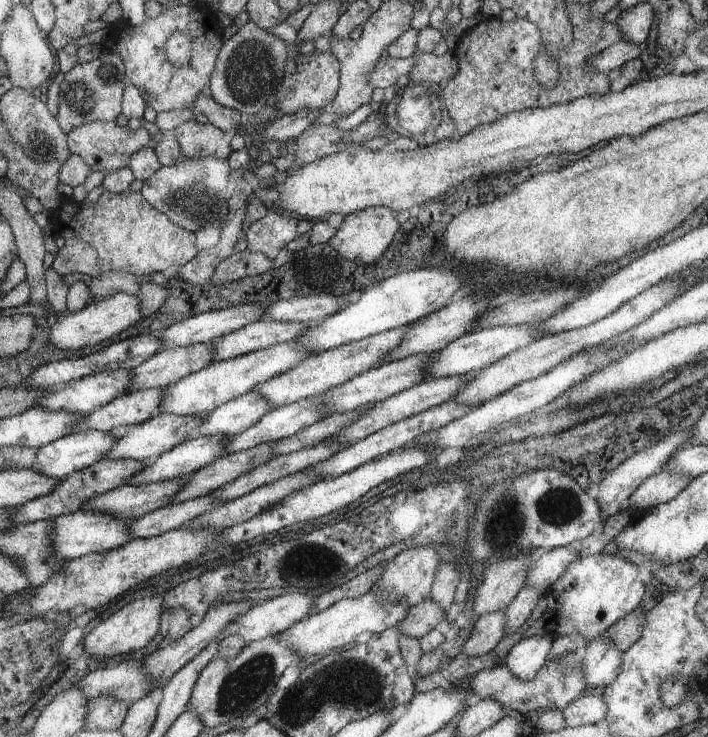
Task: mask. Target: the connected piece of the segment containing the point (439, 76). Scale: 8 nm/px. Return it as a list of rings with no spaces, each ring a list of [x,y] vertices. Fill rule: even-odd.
[[[447,51],[443,56],[433,53],[418,53],[417,64],[412,68],[410,76],[412,87],[417,89],[420,84],[432,82],[438,84],[440,80],[454,78],[458,74],[459,64],[453,51]]]

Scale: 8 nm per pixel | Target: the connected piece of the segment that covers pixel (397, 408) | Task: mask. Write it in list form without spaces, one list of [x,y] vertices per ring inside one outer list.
[[[466,375],[445,376],[437,379],[426,379],[412,388],[403,390],[390,398],[372,404],[370,408],[348,428],[341,430],[336,436],[330,437],[324,443],[335,443],[336,441],[356,442],[366,438],[377,430],[383,429],[388,425],[394,424],[399,420],[414,416],[415,414],[424,412],[425,410],[434,408],[447,400],[454,399],[462,389],[469,383],[469,378]]]

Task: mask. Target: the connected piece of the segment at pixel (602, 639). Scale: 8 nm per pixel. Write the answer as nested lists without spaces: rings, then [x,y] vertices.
[[[605,634],[592,639],[583,649],[582,674],[586,690],[600,692],[620,674],[623,652],[619,651]]]

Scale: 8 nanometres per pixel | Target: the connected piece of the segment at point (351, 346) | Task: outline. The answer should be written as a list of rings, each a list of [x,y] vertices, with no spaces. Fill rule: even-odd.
[[[407,324],[396,327],[357,341],[347,342],[320,353],[314,353],[282,375],[270,379],[268,383],[258,385],[258,388],[254,388],[254,391],[262,393],[262,396],[265,396],[275,408],[289,405],[308,397],[319,396],[323,392],[329,391],[332,387],[337,387],[350,379],[354,379],[370,369],[380,367],[385,362],[385,359],[397,347],[401,346],[411,326],[411,324]]]

